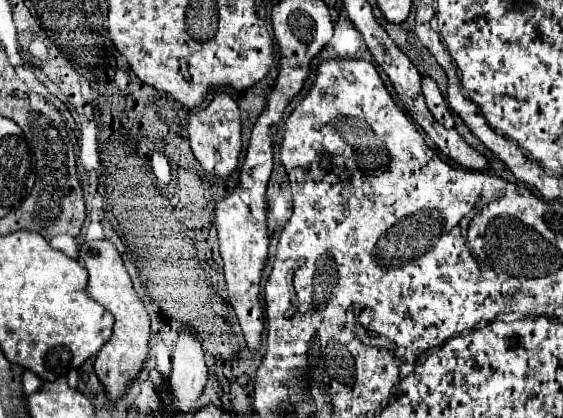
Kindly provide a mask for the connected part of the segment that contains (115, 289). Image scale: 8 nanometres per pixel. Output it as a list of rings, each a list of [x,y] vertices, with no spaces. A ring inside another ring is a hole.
[[[95,240],[95,242],[83,244],[79,250],[79,258],[85,262],[85,268],[89,272],[89,284],[87,284],[89,298],[101,304],[115,318],[113,336],[97,354],[95,374],[99,376],[107,392],[107,398],[111,402],[119,402],[129,392],[129,386],[137,380],[139,372],[149,360],[149,342],[151,342],[149,316],[145,312],[141,298],[133,290],[131,278],[123,266],[119,252],[109,240]]]

